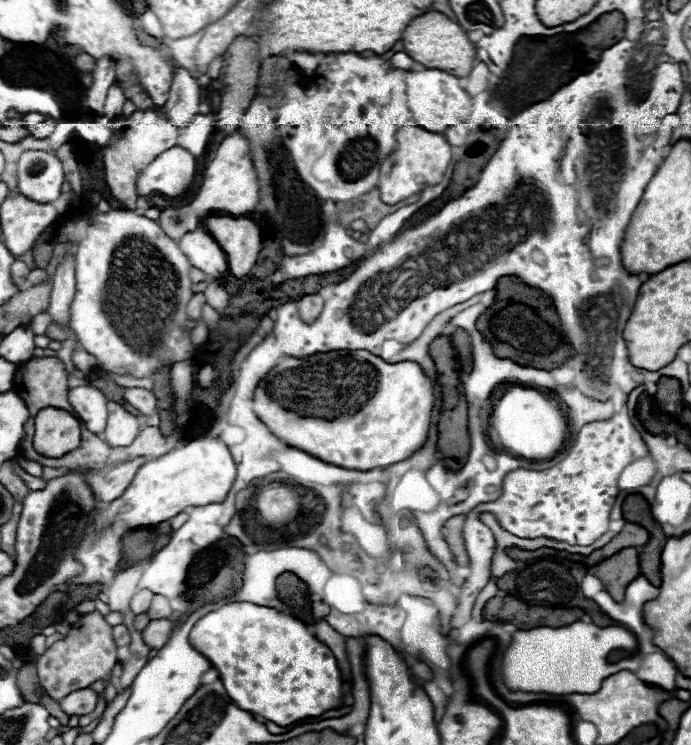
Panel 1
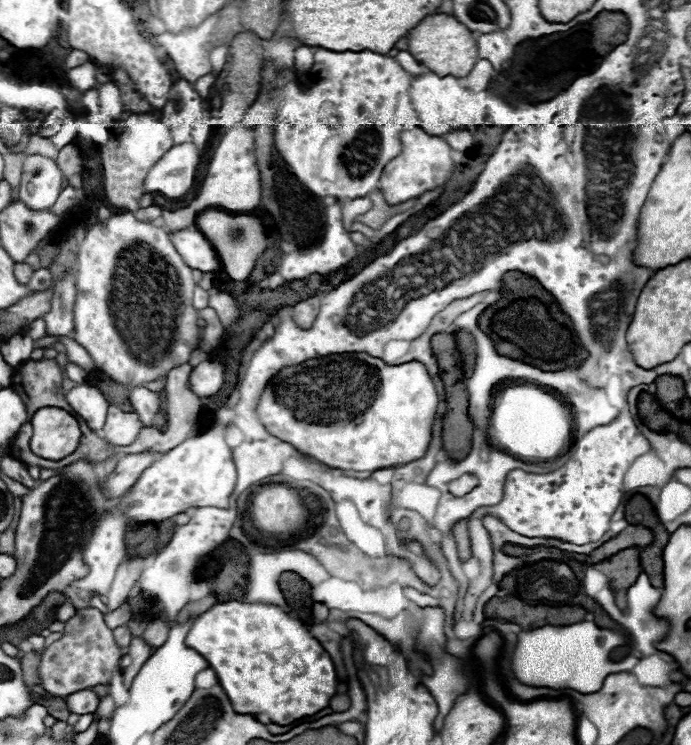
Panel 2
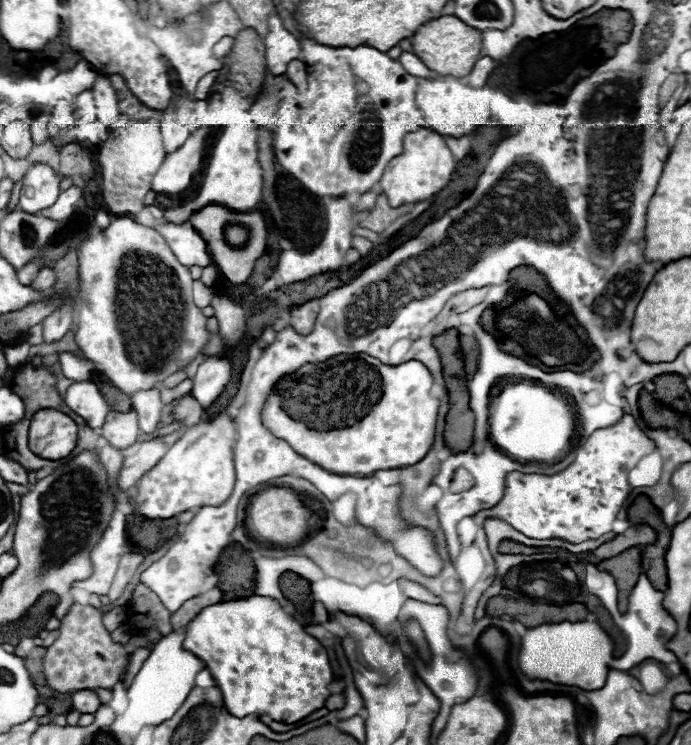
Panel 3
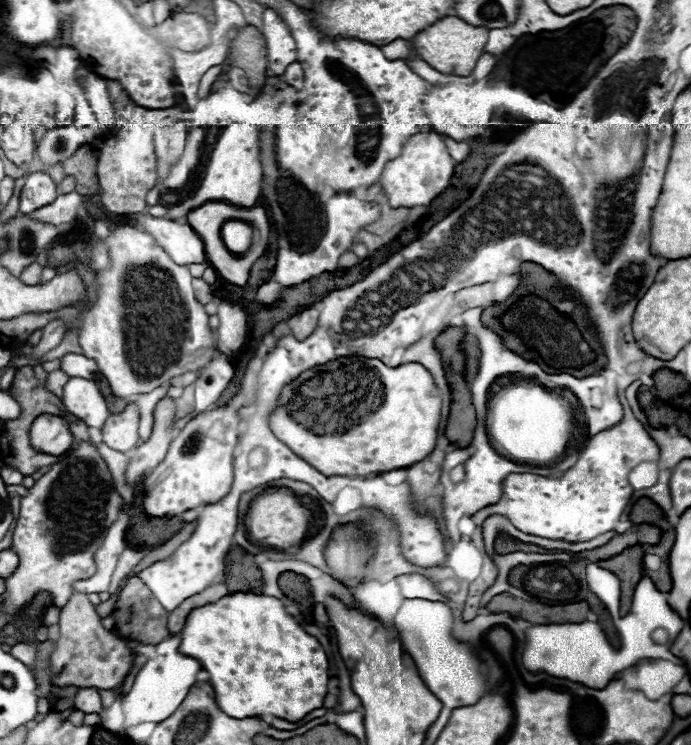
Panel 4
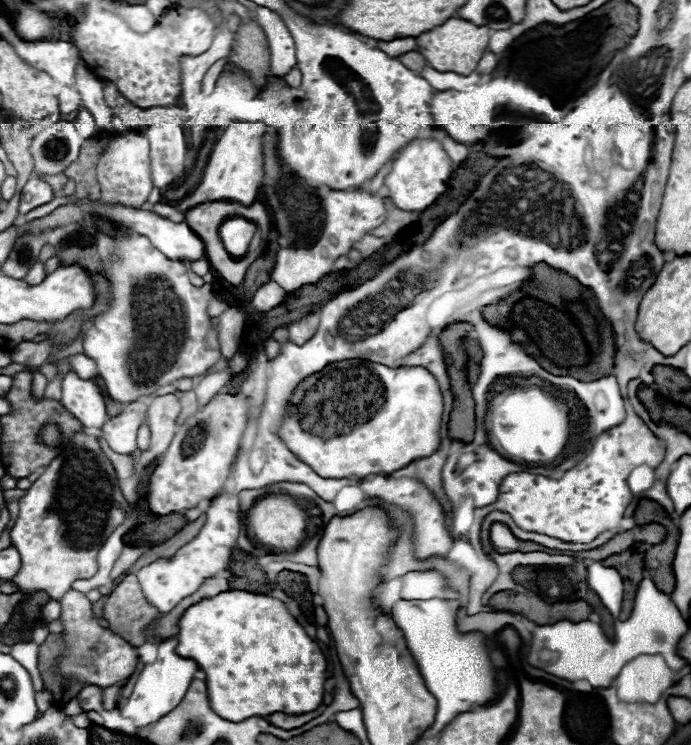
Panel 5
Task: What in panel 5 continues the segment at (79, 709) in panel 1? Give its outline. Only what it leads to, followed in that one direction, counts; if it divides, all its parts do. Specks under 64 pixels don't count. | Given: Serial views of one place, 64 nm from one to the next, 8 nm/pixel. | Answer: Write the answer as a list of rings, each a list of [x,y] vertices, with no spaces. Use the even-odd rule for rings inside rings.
[[[94,684],[84,686],[84,688],[80,690],[80,694],[76,696],[76,700],[78,700],[78,704],[80,704],[80,708],[82,708],[84,712],[90,712],[90,710],[102,712],[102,710],[104,710],[104,708],[102,708],[102,688],[100,688],[100,686],[94,686]]]

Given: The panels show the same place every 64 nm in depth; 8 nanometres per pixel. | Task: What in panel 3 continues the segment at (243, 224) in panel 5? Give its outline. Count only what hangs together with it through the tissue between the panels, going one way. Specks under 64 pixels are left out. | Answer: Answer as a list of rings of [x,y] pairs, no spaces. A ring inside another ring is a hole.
[[[228,226],[228,228],[226,228],[226,238],[228,238],[228,242],[230,242],[232,246],[240,246],[240,244],[246,242],[248,232],[246,232],[246,228],[242,228],[242,226]]]

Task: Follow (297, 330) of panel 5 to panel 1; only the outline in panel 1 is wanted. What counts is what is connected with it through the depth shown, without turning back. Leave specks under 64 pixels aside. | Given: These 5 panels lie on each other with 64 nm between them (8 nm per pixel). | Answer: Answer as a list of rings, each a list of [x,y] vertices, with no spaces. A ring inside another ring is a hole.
[[[308,294],[298,300],[298,312],[304,322],[314,322],[324,306],[324,298],[320,294]]]

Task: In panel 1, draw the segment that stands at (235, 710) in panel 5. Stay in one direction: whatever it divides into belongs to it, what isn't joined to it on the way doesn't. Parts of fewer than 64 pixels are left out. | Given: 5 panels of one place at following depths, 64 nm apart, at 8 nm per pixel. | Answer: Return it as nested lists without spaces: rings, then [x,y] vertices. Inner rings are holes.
[[[230,602],[208,614],[204,614],[190,632],[190,642],[212,662],[212,666],[220,672],[220,680],[228,692],[228,696],[242,708],[252,714],[260,714],[266,720],[288,726],[302,718],[320,716],[332,708],[340,708],[342,704],[342,682],[338,662],[326,644],[322,644],[308,628],[274,608],[258,606],[252,602]]]

